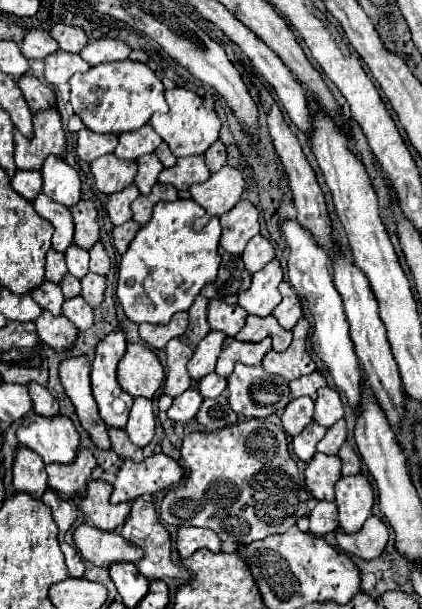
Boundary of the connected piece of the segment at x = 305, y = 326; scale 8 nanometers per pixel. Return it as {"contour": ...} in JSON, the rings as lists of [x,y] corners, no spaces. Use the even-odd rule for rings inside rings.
{"contour":[[[300,318],[300,322],[292,330],[294,340],[292,340],[290,348],[284,350],[284,352],[270,350],[262,360],[264,370],[270,372],[270,374],[280,374],[286,380],[294,380],[294,378],[300,378],[304,374],[314,372],[316,364],[306,350],[308,330],[310,330],[310,322],[306,318]]]}

